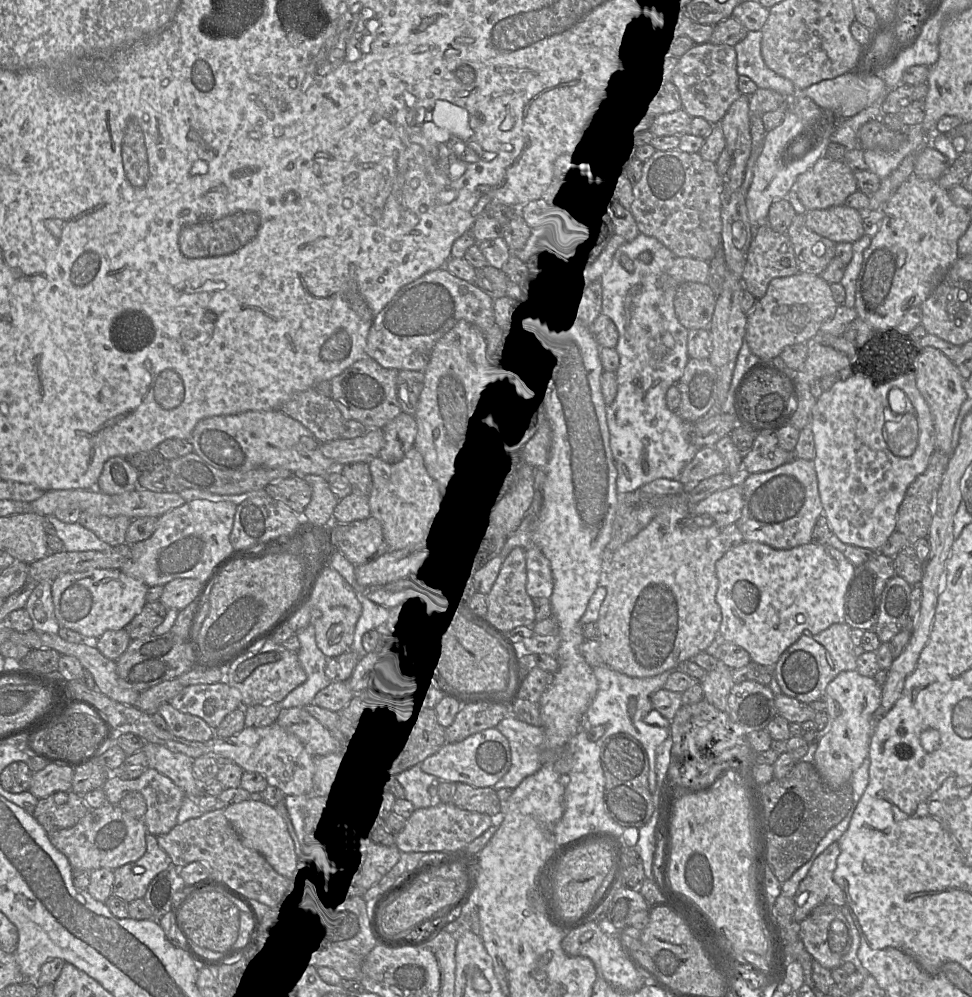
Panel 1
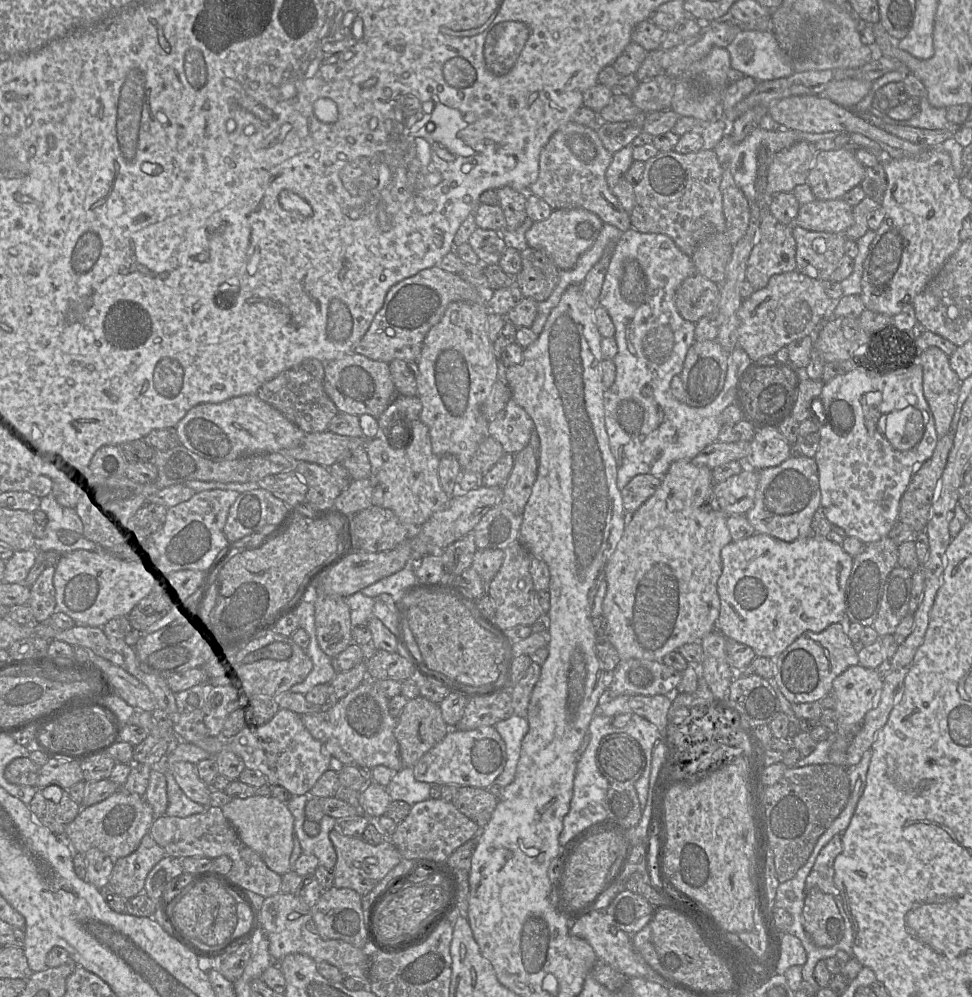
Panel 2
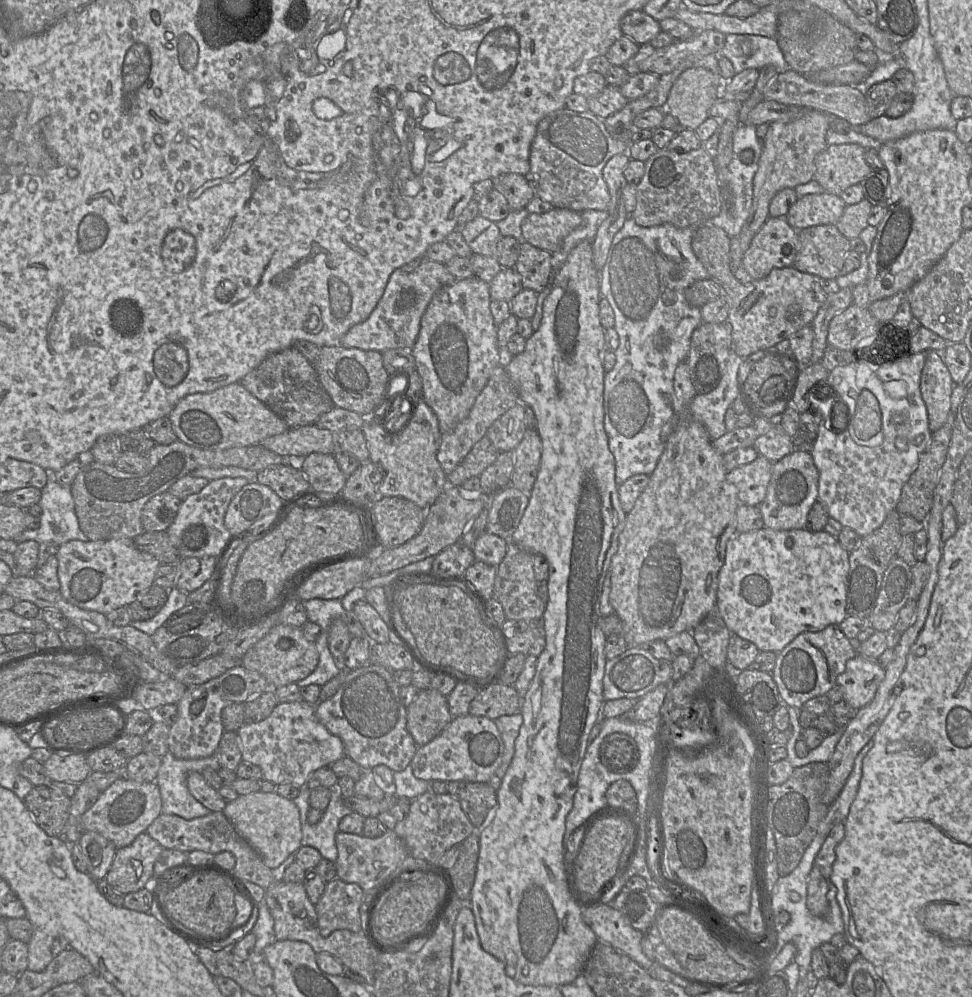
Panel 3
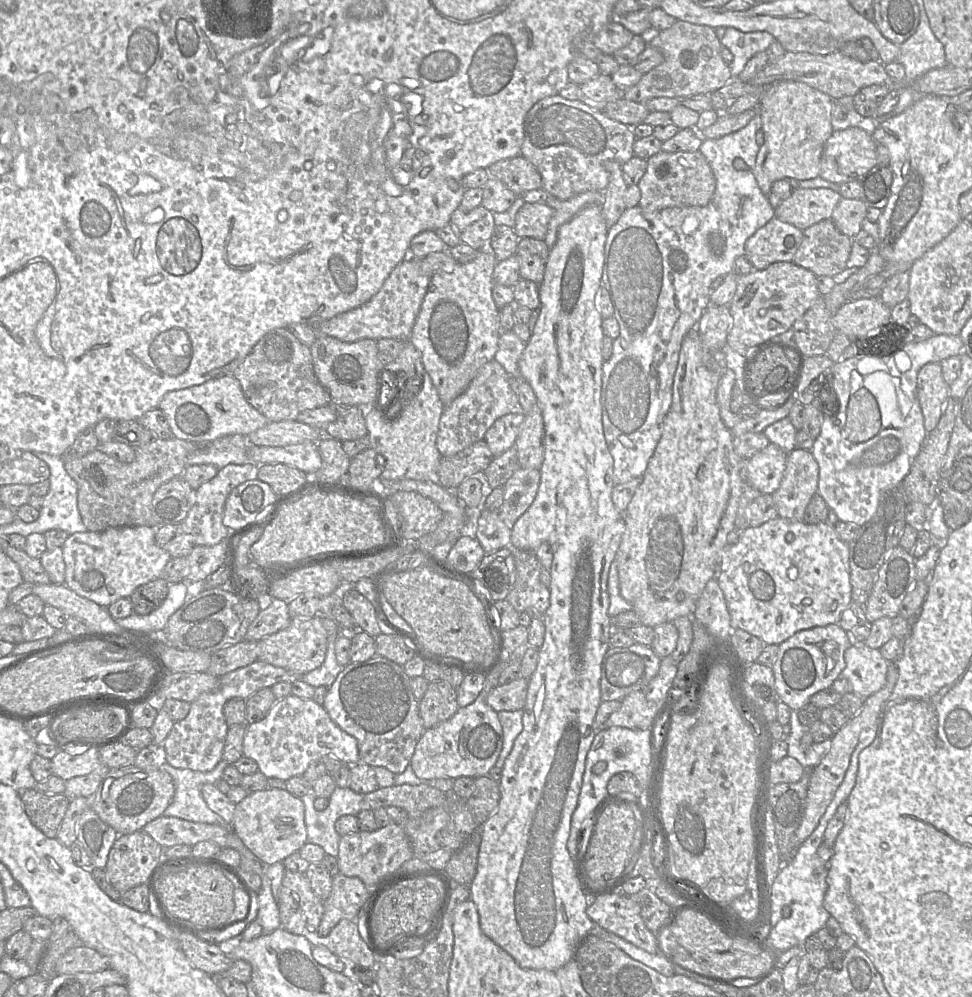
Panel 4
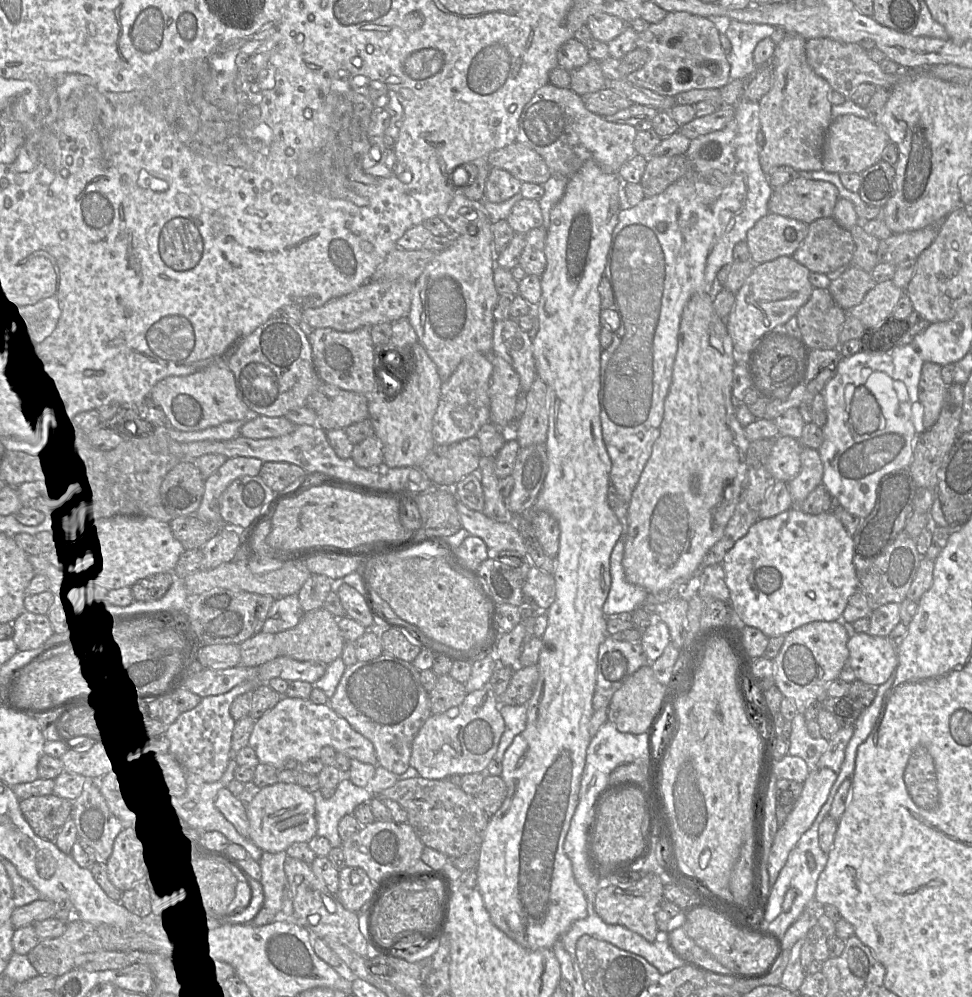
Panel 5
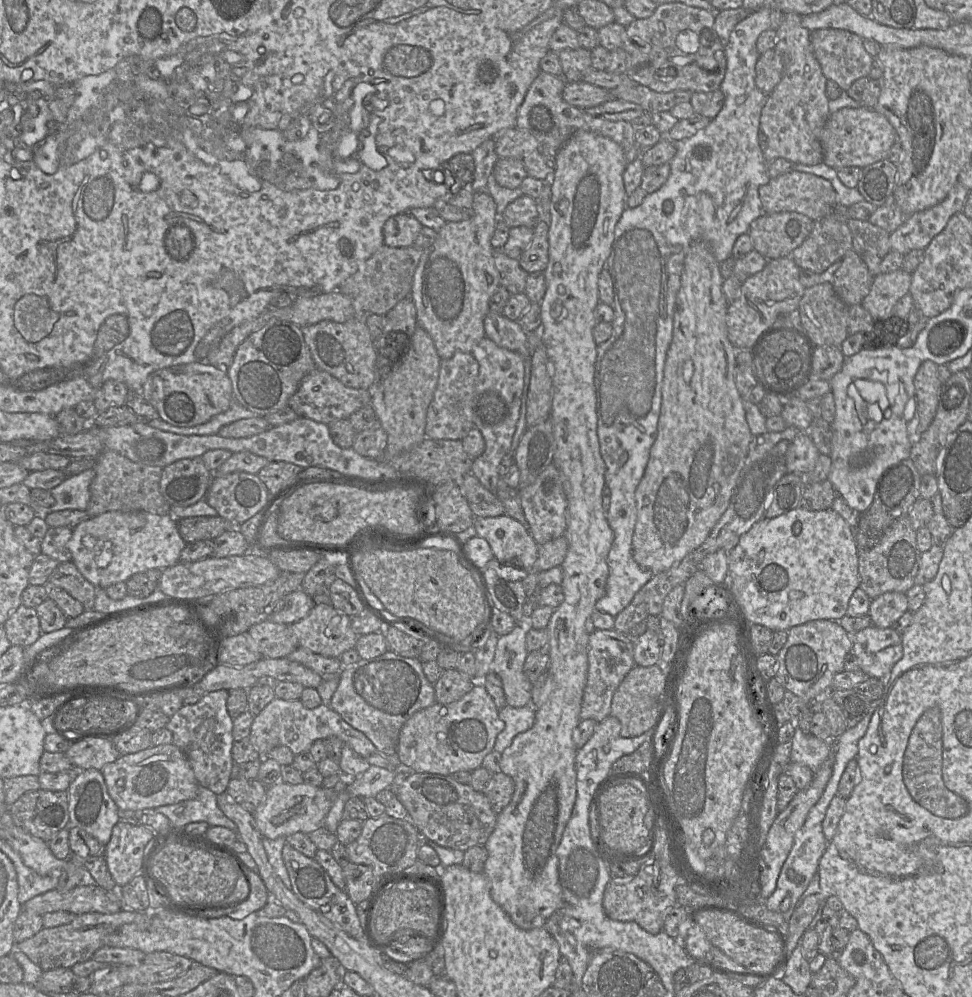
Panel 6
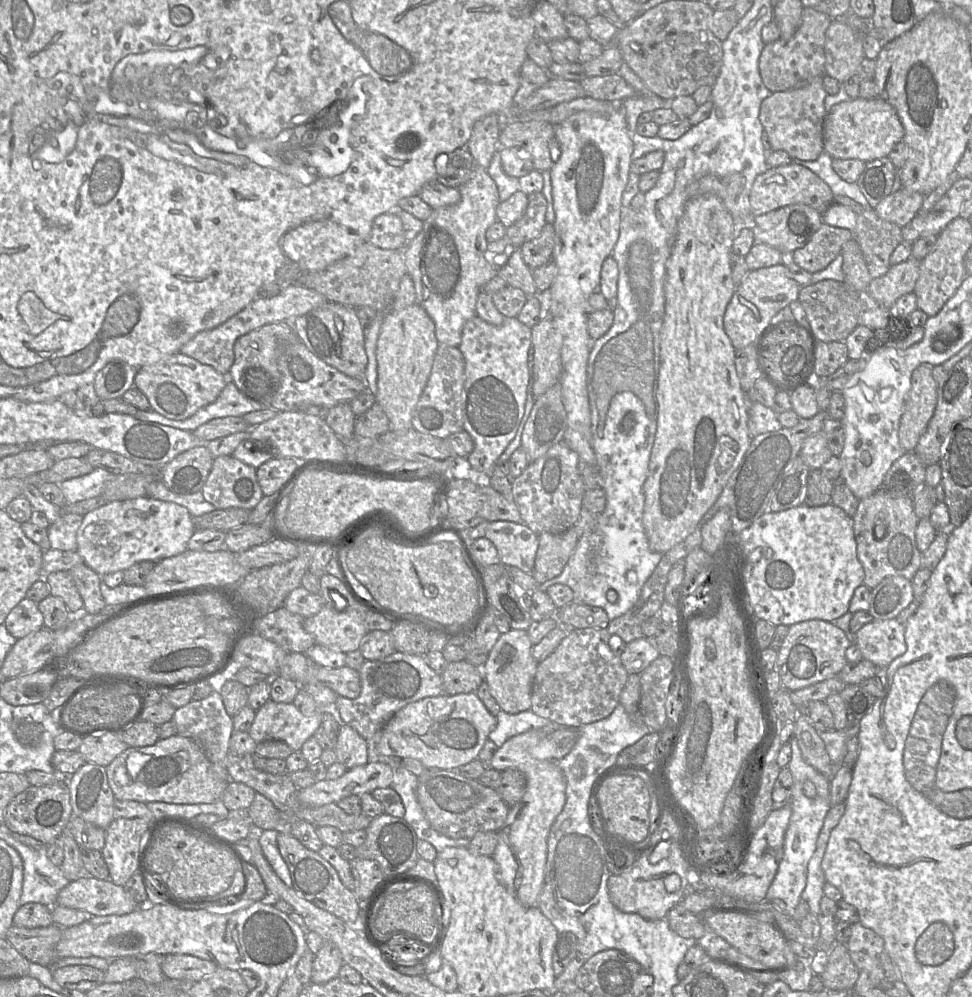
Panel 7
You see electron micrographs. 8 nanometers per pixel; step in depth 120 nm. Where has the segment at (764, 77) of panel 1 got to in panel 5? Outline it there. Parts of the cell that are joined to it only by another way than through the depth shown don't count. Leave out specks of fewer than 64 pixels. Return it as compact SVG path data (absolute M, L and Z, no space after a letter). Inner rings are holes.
M731 20L726 35L731 42L728 54L730 80L749 79L757 70L753 59L754 49L759 41L771 37L775 27L768 24L745 23Z

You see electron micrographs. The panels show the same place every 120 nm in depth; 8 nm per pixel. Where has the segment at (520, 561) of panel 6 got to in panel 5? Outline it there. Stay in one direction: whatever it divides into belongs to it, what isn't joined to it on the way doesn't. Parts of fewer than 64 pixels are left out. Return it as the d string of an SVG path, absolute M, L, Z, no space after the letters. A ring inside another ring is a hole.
M458 499L456 507L462 528L485 542L489 549L489 556L490 553L502 551L514 551L522 556L528 556L525 542L515 521L495 521L482 512L467 508Z

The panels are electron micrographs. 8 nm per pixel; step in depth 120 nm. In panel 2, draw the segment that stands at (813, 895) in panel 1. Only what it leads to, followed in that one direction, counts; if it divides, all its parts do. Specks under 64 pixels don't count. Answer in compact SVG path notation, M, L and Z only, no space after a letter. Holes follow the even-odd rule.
M836 834L820 851L812 870L806 878L805 894L812 888L818 888L823 893L839 896L839 890L834 883L834 861L842 852L842 834Z

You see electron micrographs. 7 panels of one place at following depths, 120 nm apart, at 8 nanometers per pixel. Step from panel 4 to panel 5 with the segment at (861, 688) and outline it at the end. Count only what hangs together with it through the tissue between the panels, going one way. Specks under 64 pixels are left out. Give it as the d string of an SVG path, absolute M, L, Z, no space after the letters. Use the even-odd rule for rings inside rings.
M856 633L848 640L848 664L856 680L879 687L894 677L898 653L887 637Z

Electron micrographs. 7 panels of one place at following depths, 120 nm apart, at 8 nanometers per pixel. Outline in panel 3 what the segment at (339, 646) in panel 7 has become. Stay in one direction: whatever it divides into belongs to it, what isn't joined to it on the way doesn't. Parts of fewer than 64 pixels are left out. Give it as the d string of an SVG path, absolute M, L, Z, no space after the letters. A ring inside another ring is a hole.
M277 623L241 658L241 665L264 676L272 689L305 679L316 669L318 662L316 644L305 637L302 627L283 623Z

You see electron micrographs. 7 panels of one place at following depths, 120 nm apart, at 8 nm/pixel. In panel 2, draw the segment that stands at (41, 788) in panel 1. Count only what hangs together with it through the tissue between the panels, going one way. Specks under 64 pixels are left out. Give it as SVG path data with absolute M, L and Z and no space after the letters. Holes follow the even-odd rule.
M51 754L47 763L39 769L36 787L44 788L56 784L68 792L71 786L81 781L83 781L81 762L63 754Z

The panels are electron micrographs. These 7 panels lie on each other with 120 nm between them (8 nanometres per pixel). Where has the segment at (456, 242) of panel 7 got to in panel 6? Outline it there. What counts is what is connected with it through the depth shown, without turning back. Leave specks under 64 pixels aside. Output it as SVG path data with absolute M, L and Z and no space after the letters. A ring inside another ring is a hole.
M486 191L474 193L473 216L460 222L446 222L437 232L432 245L422 250L414 274L410 297L417 311L417 324L432 338L441 359L449 359L457 352L471 353L485 334L484 319L490 311L489 300L500 286L500 275L495 267L495 249L491 245L499 216L496 204Z

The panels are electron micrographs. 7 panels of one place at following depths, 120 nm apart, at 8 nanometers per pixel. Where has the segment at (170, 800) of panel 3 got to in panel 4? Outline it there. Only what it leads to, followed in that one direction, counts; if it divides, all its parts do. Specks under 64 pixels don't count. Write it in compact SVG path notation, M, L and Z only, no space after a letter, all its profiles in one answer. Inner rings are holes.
M222 759L212 770L200 772L174 768L167 762L163 764L160 768L172 777L175 793L162 816L177 817L198 823L226 824L218 814L207 806L201 789L204 784L215 784L221 779L223 771L228 765Z

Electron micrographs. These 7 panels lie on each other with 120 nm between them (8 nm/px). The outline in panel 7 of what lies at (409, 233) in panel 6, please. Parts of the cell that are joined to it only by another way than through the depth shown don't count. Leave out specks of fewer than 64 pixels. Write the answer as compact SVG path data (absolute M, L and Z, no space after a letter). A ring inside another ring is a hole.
M394 212L378 215L372 225L368 242L382 249L405 249L405 232L401 218Z

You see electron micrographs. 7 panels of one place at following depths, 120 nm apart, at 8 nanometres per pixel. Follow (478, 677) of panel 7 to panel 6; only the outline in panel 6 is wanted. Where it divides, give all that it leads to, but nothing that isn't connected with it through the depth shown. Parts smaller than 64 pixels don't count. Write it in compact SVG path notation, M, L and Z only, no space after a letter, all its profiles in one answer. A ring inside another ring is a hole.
M455 669L444 670L439 680L434 684L435 701L449 704L461 699L477 683L473 678Z

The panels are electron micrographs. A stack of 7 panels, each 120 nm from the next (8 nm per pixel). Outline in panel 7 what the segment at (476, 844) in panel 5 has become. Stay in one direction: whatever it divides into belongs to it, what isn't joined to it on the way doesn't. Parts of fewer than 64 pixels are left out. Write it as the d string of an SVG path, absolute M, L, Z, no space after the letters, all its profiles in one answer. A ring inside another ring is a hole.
M427 768L418 776L417 798L430 826L452 839L471 840L478 832L498 832L510 810L495 789L462 776L458 770Z

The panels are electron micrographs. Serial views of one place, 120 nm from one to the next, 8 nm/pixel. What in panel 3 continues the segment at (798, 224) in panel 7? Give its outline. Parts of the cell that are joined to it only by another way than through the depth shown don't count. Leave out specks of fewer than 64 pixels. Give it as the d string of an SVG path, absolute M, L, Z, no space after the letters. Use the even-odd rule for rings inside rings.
M769 217L744 253L742 266L753 280L760 280L773 269L794 267L797 251L798 231L785 218Z

